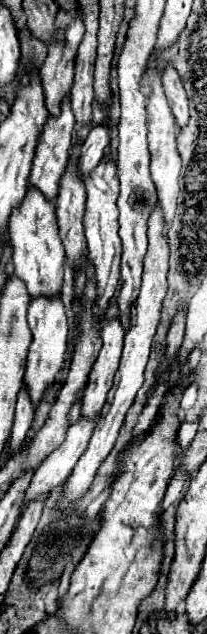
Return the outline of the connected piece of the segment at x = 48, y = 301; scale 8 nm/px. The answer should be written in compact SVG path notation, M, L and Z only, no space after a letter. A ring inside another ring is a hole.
M61 292L55 296L37 296L35 300L31 300L29 310L27 310L27 320L29 320L31 334L33 334L33 342L29 346L29 356L27 356L25 386L29 390L33 406L37 406L43 398L45 388L57 378L63 366L63 360L65 360L65 352L67 352L69 324L67 324L63 302L61 302Z

